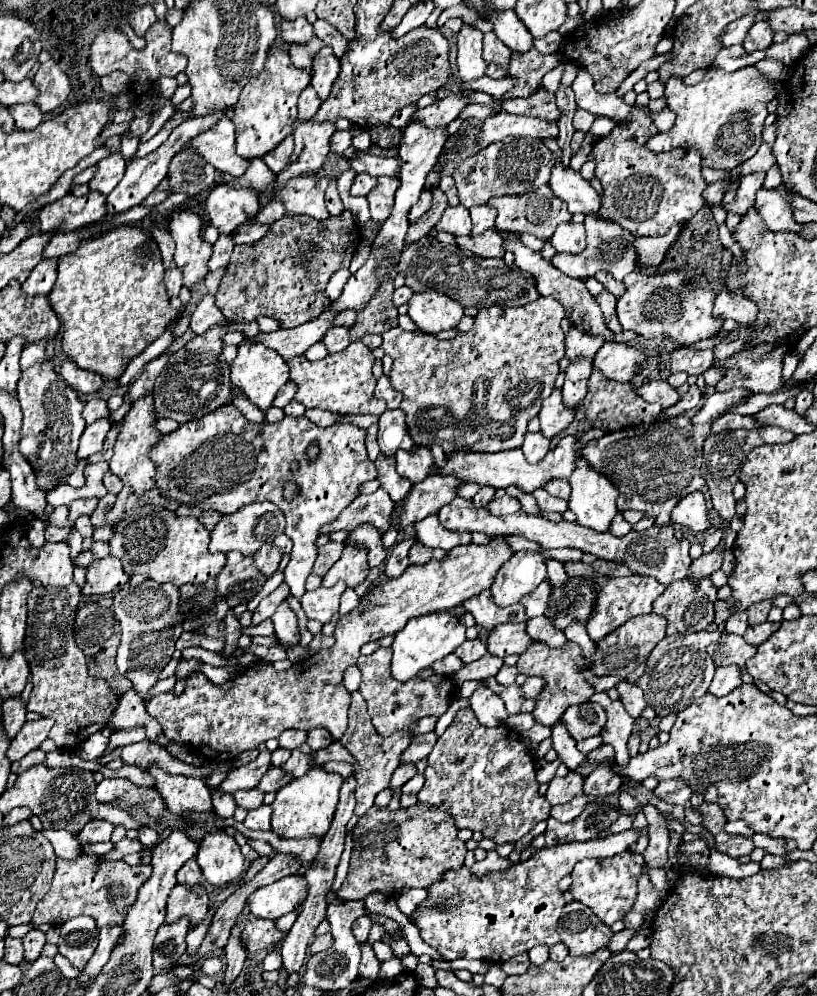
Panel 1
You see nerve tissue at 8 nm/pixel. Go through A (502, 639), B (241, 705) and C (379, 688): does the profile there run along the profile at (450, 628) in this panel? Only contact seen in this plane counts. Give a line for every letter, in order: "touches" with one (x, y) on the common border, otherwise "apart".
A: apart
B: touches (420, 616)
C: touches (391, 673)

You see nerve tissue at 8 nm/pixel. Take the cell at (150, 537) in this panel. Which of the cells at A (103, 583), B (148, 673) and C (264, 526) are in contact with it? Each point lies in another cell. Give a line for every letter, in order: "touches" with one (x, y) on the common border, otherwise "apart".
A: touches (121, 564)
B: touches (164, 583)
C: touches (209, 549)

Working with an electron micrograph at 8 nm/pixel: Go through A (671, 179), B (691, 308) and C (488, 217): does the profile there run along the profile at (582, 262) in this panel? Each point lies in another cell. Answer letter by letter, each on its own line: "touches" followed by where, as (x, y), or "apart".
A: touches (619, 226)
B: touches (630, 273)
C: apart

